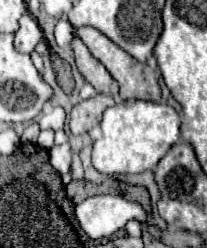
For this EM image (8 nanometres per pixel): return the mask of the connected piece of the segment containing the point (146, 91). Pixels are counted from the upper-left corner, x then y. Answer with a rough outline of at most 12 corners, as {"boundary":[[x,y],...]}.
{"boundary":[[100,30],[78,38],[120,84],[122,98],[160,100],[150,64],[142,64]]}

